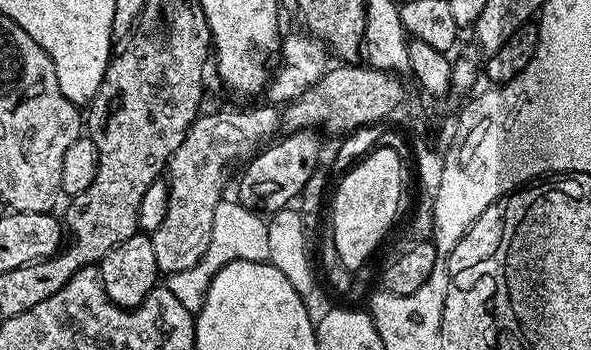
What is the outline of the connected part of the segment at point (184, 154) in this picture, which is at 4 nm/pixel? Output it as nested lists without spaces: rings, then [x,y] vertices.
[[[264,105],[255,106],[252,110],[200,113],[171,157],[165,171],[167,215],[161,228],[150,235],[153,256],[157,256],[157,264],[164,275],[185,272],[185,268],[193,268],[193,264],[205,256],[205,248],[209,248],[209,240],[213,236],[213,212],[224,197],[223,177],[227,169],[234,162],[250,159],[264,143],[276,137],[275,129],[278,131],[281,126],[280,107]]]

